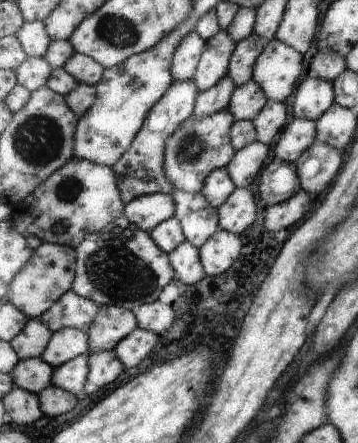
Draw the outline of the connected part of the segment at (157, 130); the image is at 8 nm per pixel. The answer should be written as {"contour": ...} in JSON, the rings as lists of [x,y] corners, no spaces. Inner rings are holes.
{"contour":[[[192,80],[174,81],[174,87],[169,88],[170,95],[166,95],[166,99],[158,103],[158,107],[153,107],[154,115],[150,115],[150,119],[145,119],[146,127],[141,127],[142,135],[138,135],[138,139],[133,139],[134,147],[129,147],[130,151],[113,167],[117,172],[126,204],[134,198],[153,193],[173,193],[173,183],[170,183],[164,168],[166,147],[168,139],[181,127],[181,123],[193,115],[198,89]]]}

